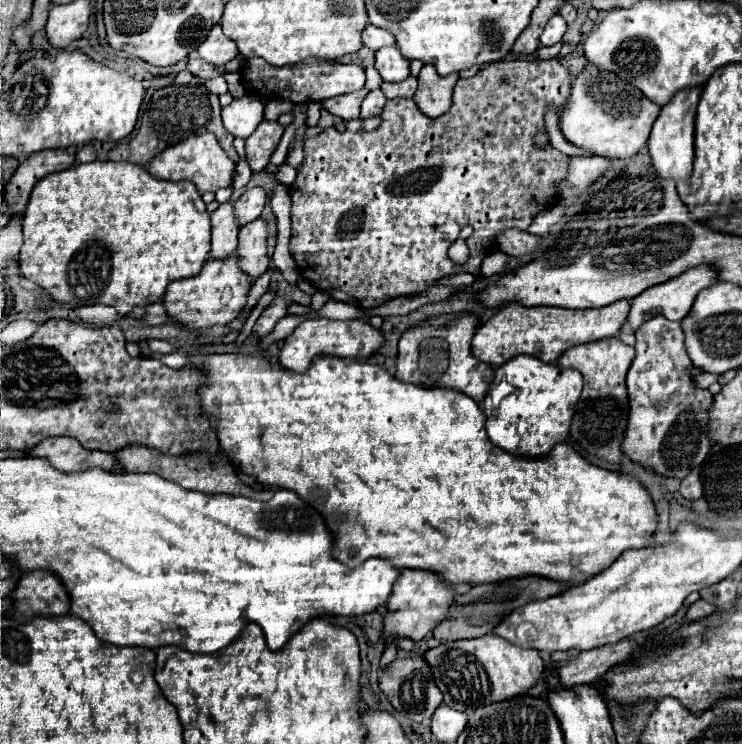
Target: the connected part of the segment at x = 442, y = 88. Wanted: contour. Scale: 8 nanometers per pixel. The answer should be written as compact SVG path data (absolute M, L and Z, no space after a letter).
M424 64L418 76L418 90L414 94L416 106L430 118L438 118L450 110L452 90L458 82L458 74L440 76L432 64Z

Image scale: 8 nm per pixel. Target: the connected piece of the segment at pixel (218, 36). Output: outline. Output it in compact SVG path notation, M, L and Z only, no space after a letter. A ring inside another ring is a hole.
M216 24L216 26L210 30L210 34L206 36L206 40L198 46L198 56L200 56L202 60L214 64L214 66L224 66L224 64L226 64L228 60L232 60L236 54L238 54L236 44L222 34L220 24Z

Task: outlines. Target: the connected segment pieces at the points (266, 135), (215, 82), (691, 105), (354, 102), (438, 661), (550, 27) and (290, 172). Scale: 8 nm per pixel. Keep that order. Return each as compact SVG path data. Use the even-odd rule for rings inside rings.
M262 120L260 126L254 130L254 134L246 140L246 160L254 172L264 170L266 160L276 150L282 132L284 128L278 122Z
M218 76L218 78L212 78L212 80L208 80L206 82L206 88L212 92L212 94L226 94L228 92L228 86L226 86L226 80L222 78L222 76Z
M688 88L676 94L676 98L672 98L672 102L668 102L668 106L662 108L660 116L652 126L648 150L652 166L656 168L656 174L662 180L688 182L688 178L692 176L692 160L688 160L688 156L694 156L694 116L696 116L700 90L702 88Z
M362 88L358 92L350 92L350 94L344 94L344 96L336 96L336 98L324 100L322 106L330 114L340 116L342 120L352 120L352 118L360 116L360 104L366 98L366 94L368 94L368 88Z
M498 634L442 642L438 648L426 650L424 656L432 668L432 676L440 692L444 694L444 704L460 712L526 694L528 688L532 688L544 676L544 660L538 650L514 646Z
M556 14L556 16L552 16L552 20L546 24L546 28L544 28L542 36L540 36L540 44L542 44L542 46L552 46L552 44L560 42L564 34L566 34L566 20L564 20L560 14Z
M284 163L278 167L278 170L275 174L276 177L278 178L278 181L281 184L284 184L289 187L295 181L297 176L297 171L289 164Z

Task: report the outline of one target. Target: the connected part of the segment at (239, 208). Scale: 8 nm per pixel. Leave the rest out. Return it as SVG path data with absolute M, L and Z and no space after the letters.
M262 186L248 188L236 200L236 220L238 220L238 224L244 226L244 222L250 222L252 218L258 218L262 214L266 202L268 202L268 194Z

